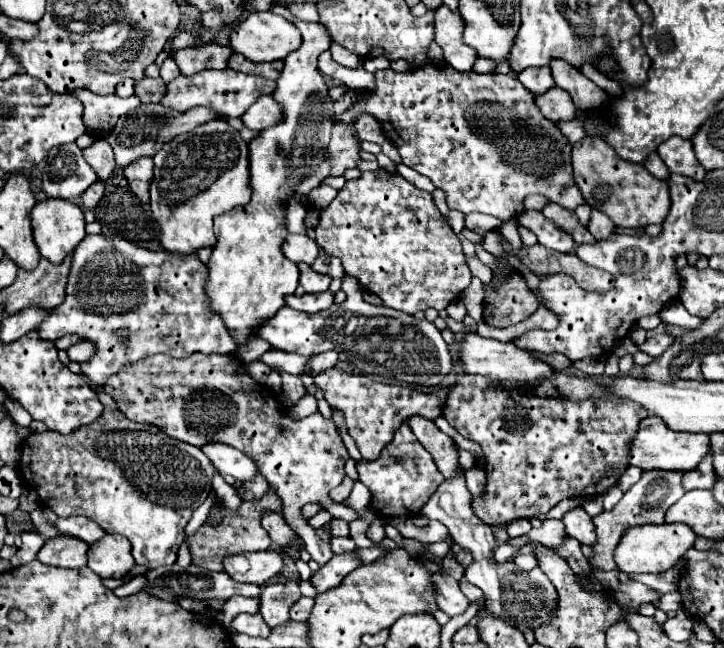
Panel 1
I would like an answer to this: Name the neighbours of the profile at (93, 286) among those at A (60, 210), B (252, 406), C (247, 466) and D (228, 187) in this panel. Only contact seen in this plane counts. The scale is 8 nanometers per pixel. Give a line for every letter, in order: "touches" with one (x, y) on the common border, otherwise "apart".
A: touches (79, 243)
B: touches (204, 353)
C: apart
D: touches (178, 254)

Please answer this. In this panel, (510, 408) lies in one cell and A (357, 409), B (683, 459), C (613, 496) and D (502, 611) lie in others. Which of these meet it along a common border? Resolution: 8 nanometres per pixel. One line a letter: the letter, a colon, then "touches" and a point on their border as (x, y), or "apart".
A: touches (444, 401)
B: touches (633, 439)
C: touches (608, 488)
D: touches (477, 515)

